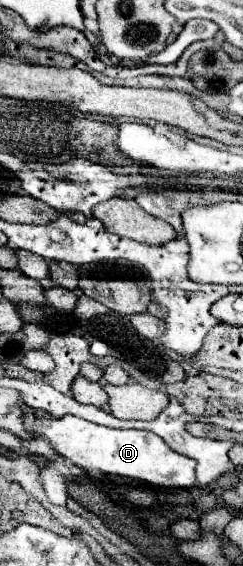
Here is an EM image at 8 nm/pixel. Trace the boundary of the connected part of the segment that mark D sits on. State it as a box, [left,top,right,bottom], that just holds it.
[36,415,196,487]

